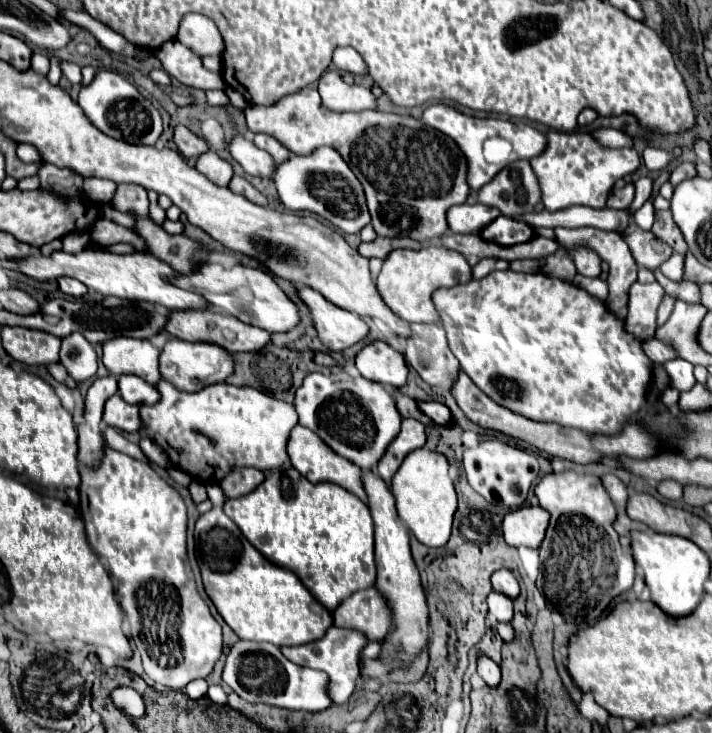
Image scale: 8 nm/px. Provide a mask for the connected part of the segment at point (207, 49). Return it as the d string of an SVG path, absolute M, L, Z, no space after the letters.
M190 13L182 19L176 39L198 57L222 57L226 49L216 23L200 13Z

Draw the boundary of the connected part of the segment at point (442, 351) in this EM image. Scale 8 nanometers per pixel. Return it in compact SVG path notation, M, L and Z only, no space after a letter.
M412 325L404 357L428 385L450 389L458 379L458 359L448 349L446 331L440 325Z

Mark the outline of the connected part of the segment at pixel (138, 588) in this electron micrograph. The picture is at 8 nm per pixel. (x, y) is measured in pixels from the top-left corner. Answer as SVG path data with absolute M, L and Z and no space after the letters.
M106 443L100 465L80 465L78 471L82 477L78 509L86 525L86 537L114 581L124 622L128 622L122 624L122 630L130 640L134 639L146 675L170 689L184 689L190 681L206 677L222 655L222 629L196 591L194 573L186 557L186 511L182 497L148 463L130 459Z

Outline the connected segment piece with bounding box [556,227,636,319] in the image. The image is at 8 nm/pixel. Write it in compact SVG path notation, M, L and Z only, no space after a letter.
M583 227L577 229L576 233L572 233L574 229L556 229L556 237L562 245L574 249L574 247L586 247L597 253L603 261L606 261L609 265L607 283L609 286L608 299L606 299L606 305L618 315L618 317L626 317L626 305L628 305L628 291L632 287L632 283L636 283L636 263L634 263L634 257L630 255L630 249L628 245L622 239L622 235L618 232L606 232L592 227Z

